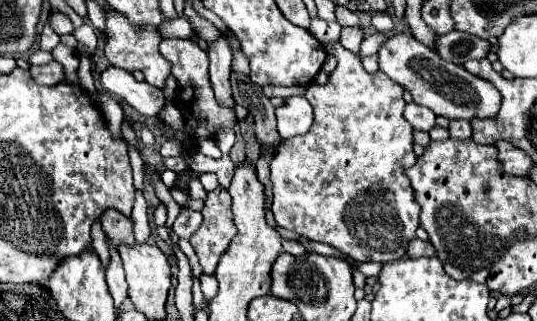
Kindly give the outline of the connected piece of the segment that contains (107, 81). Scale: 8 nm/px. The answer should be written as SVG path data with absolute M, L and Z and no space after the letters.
M108 67L102 77L100 77L102 87L114 95L116 99L132 105L140 115L146 117L158 117L160 111L164 109L164 95L160 89L148 85L148 83L138 83L132 73L118 69L118 67Z

